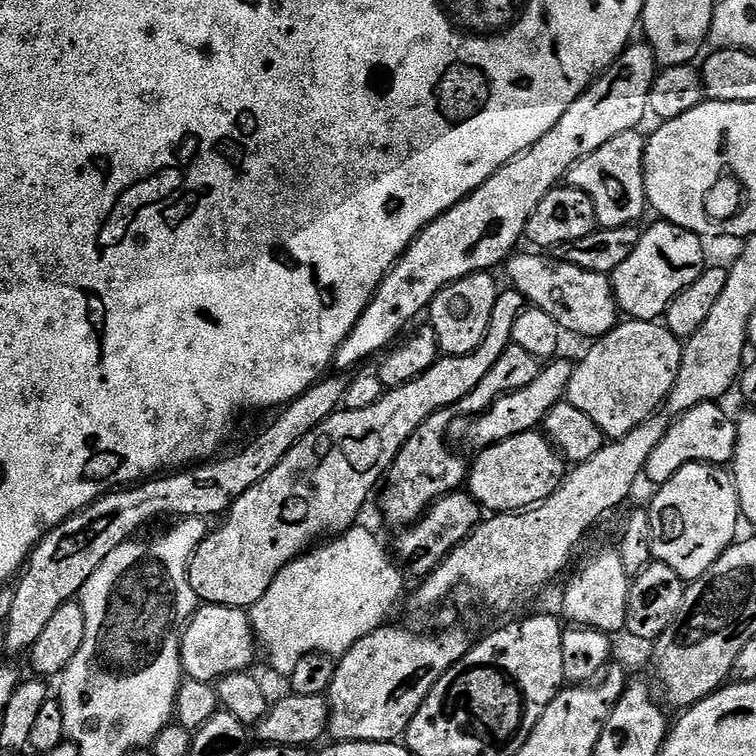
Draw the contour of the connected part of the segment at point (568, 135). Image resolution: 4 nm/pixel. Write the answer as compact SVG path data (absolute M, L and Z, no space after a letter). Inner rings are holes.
M647 42L636 43L629 43L615 64L593 80L570 110L558 118L554 130L538 138L538 142L521 156L502 165L485 184L478 186L478 190L420 231L418 238L384 277L362 318L336 351L334 364L337 369L352 368L391 349L401 339L400 331L419 312L427 313L432 299L446 285L476 272L496 270L500 263L501 267L517 251L516 243L525 239L538 202L567 177L573 166L594 154L594 150L606 146L610 138L641 127L644 116L649 115L650 90L658 75L658 65L651 46Z

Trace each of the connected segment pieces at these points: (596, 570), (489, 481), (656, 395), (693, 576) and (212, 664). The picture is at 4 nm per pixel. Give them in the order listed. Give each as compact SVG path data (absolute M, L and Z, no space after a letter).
M619 551L604 552L601 556L596 556L572 581L568 584L568 589L564 592L564 616L563 619L569 625L581 628L593 628L599 632L609 634L623 633L626 629L626 610L628 609L628 589L630 587L630 577L626 574L626 566L622 566L622 558Z
M540 430L518 434L514 438L506 438L506 442L491 444L477 456L480 457L476 461L471 461L466 488L478 501L481 509L492 514L519 512L541 504L548 496L555 494L556 487L566 475L564 457Z
M634 319L617 323L608 335L599 337L593 344L596 345L585 354L584 361L581 364L577 363L572 371L566 400L567 403L578 406L582 414L594 418L594 422L609 441L621 440L665 407L678 378L682 344L663 323Z
M708 463L681 464L673 477L659 485L655 492L652 505L646 508L652 531L653 561L670 566L670 570L674 570L674 574L681 576L685 582L702 578L737 539L736 527L742 524L736 483L732 481L731 471L727 467Z
M204 604L197 607L192 621L184 629L180 655L187 679L212 684L235 672L249 671L258 656L258 641L252 630L252 617L245 609Z

